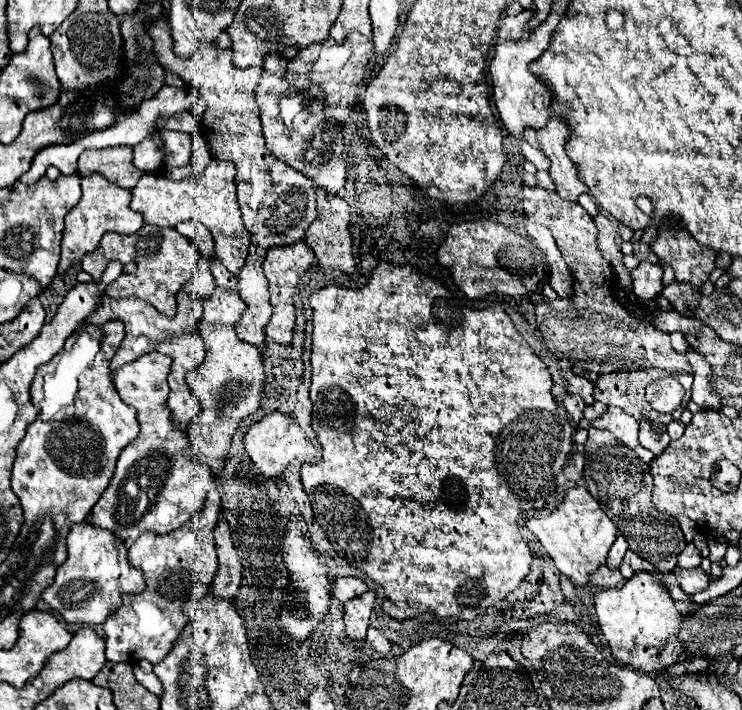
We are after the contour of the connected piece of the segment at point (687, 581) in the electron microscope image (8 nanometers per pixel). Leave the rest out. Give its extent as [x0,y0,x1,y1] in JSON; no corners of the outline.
[672,567,708,595]

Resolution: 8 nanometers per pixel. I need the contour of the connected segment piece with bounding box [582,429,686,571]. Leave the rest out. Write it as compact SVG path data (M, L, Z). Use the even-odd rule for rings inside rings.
M588 429L588 441L584 447L584 483L588 491L600 501L600 507L612 517L620 533L628 539L642 559L650 561L660 571L672 571L676 559L686 547L686 539L674 517L668 517L652 505L652 475L648 463L644 463L632 449L620 445L612 433Z

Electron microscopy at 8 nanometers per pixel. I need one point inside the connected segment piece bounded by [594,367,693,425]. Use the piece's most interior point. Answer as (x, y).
(626, 389)

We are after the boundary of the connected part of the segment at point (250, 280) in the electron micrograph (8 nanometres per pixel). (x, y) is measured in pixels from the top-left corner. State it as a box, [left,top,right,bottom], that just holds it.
[236,267,272,349]

